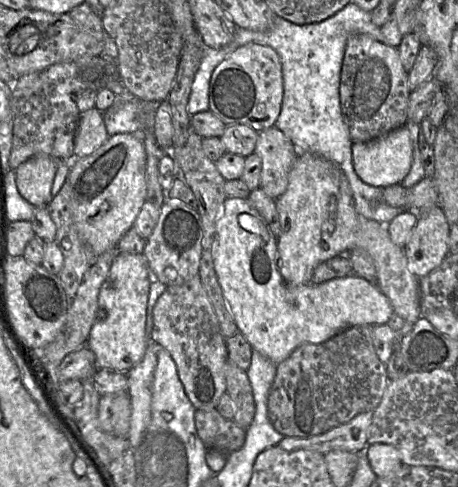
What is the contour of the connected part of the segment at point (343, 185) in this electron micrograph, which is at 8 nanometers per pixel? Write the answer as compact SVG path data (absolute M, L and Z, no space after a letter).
M299 153L289 172L285 192L275 200L280 223L277 266L287 286L311 283L313 271L321 262L354 248L361 248L371 256L376 270L377 287L389 299L394 313L405 322L412 323L421 316L419 278L410 271L403 248L391 241L387 225L367 219L356 211L348 179L337 165L311 153Z

